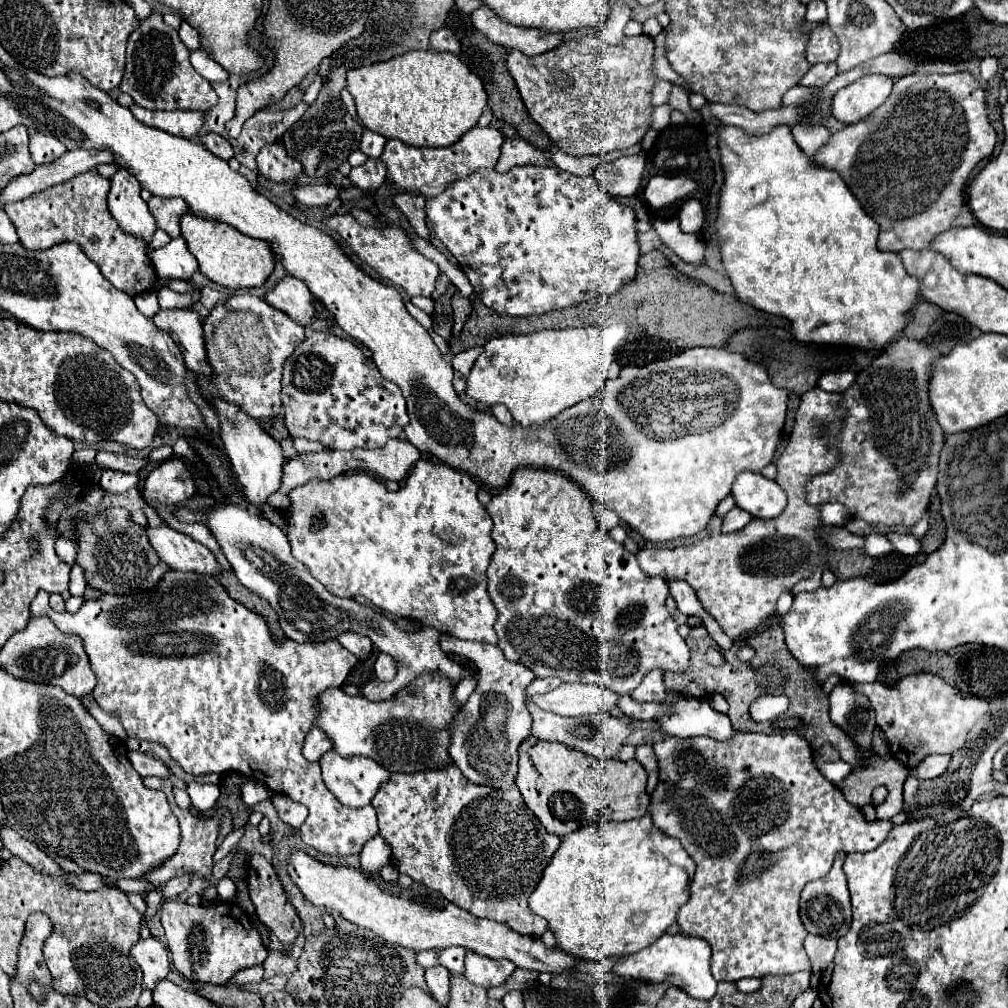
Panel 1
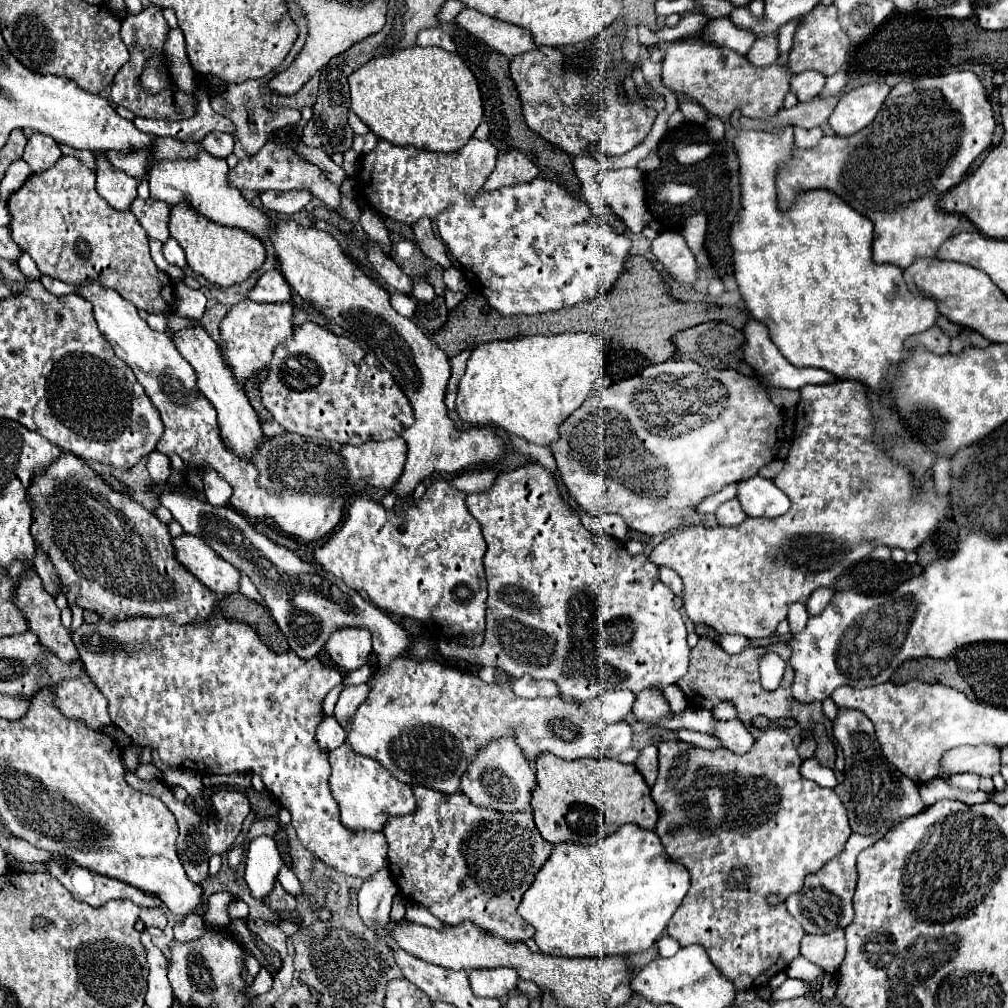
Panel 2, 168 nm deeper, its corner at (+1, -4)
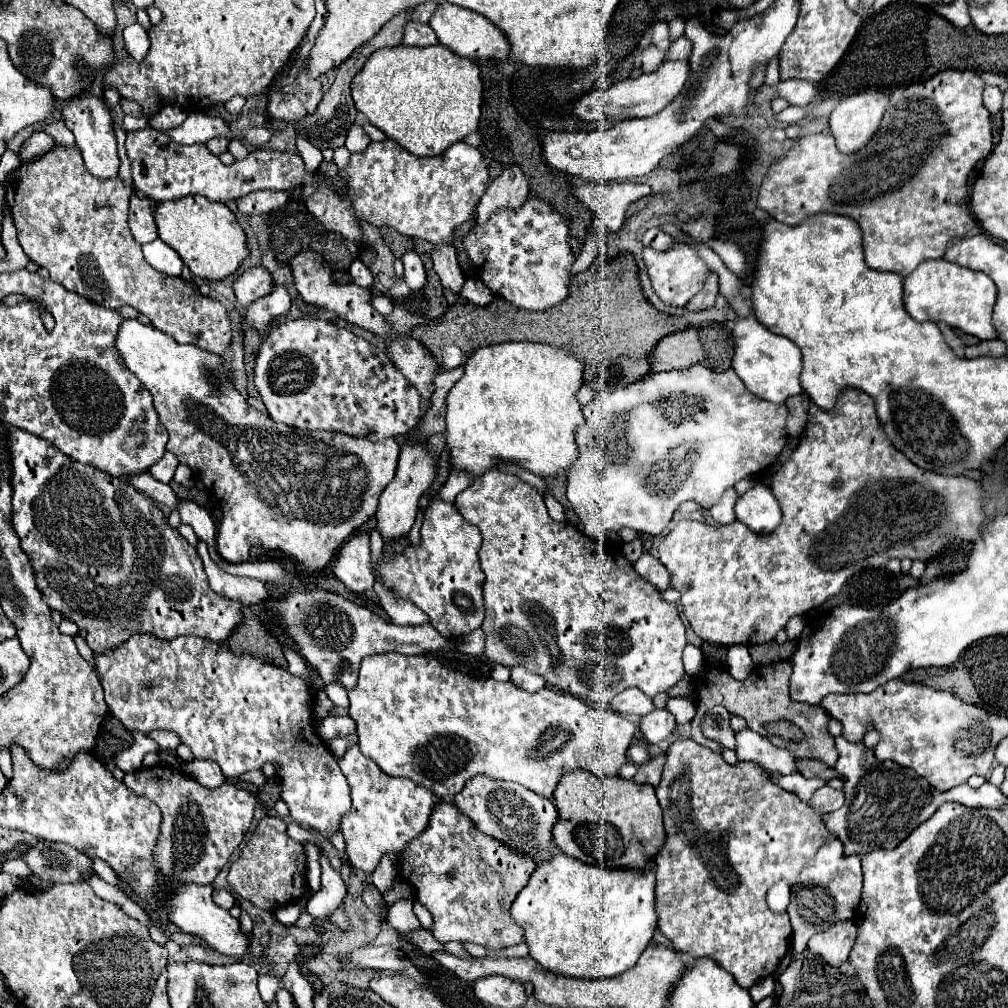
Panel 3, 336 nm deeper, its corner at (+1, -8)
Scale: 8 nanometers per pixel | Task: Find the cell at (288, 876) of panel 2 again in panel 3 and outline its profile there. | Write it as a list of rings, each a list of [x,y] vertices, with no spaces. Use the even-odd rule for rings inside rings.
[[[319,854],[319,864],[321,864],[321,870],[323,870],[323,874],[321,874],[321,890],[307,900],[305,910],[313,918],[325,920],[341,904],[341,900],[345,896],[345,884],[341,880],[339,872],[333,870],[333,866],[329,864],[327,856]]]

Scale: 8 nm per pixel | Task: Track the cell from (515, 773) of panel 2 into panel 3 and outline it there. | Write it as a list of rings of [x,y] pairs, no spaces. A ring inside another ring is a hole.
[[[485,776],[471,778],[465,788],[455,794],[453,798],[457,810],[471,818],[471,822],[487,836],[503,842],[515,852],[525,852],[531,856],[537,866],[549,862],[557,848],[553,844],[553,826],[559,822],[559,812],[553,802],[547,798],[541,798],[539,794],[533,794],[531,790],[505,782],[505,780],[491,780]]]

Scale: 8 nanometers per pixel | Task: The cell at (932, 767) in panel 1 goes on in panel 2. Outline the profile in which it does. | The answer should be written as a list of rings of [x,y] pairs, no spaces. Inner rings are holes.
[[[961,746],[949,750],[939,762],[943,774],[973,772],[979,776],[993,778],[999,774],[999,748],[997,746]]]

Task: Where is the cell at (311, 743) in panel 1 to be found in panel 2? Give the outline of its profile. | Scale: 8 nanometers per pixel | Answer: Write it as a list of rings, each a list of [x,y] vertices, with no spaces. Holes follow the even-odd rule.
[[[327,716],[319,726],[317,726],[317,734],[315,734],[317,746],[321,752],[331,752],[335,748],[339,748],[345,742],[345,732],[339,726],[339,722],[333,716]]]

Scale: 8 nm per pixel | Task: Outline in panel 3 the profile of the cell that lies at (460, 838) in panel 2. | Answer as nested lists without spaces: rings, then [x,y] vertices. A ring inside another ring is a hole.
[[[441,802],[441,806],[437,806],[437,810],[433,810],[433,820],[429,820],[429,830],[425,830],[425,834],[421,834],[421,838],[415,838],[405,848],[405,854],[399,856],[399,868],[401,868],[401,876],[405,880],[409,880],[417,888],[417,902],[421,902],[431,912],[431,916],[433,916],[433,930],[431,932],[433,932],[433,938],[437,942],[445,944],[449,940],[455,940],[455,942],[473,942],[473,944],[479,944],[479,946],[485,946],[485,948],[509,948],[509,946],[521,944],[525,940],[521,926],[517,926],[517,922],[513,922],[513,918],[509,914],[509,906],[515,900],[515,896],[519,894],[519,890],[527,884],[533,870],[537,868],[535,862],[531,858],[527,858],[527,856],[521,856],[521,854],[509,850],[507,846],[501,846],[501,842],[493,842],[493,838],[485,838],[485,834],[481,834],[473,826],[473,822],[469,822],[469,818],[463,818],[463,814],[451,802]]]

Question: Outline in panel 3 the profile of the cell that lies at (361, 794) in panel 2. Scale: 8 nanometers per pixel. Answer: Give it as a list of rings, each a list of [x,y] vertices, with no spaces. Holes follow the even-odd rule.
[[[353,744],[339,760],[339,768],[351,788],[351,810],[341,818],[345,852],[353,868],[371,874],[385,854],[401,854],[429,824],[433,808],[441,802],[431,790],[409,778],[387,776],[371,758]]]

